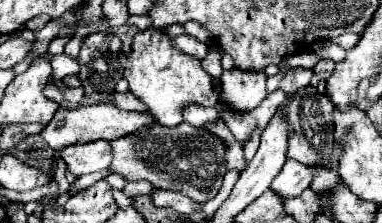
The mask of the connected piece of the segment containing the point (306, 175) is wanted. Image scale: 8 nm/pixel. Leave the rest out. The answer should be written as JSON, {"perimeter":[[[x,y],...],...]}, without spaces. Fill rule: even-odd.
{"perimeter":[[[287,159],[287,163],[283,165],[281,173],[273,179],[269,189],[281,199],[293,199],[299,197],[309,187],[311,175],[313,175],[311,167],[305,167],[295,159]]]}

